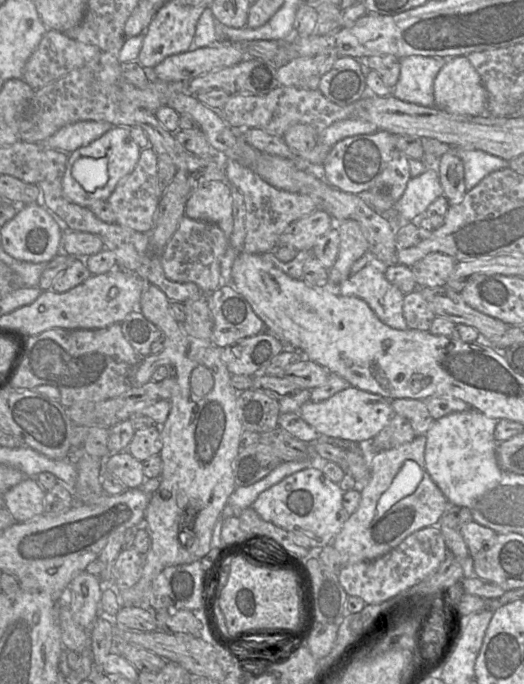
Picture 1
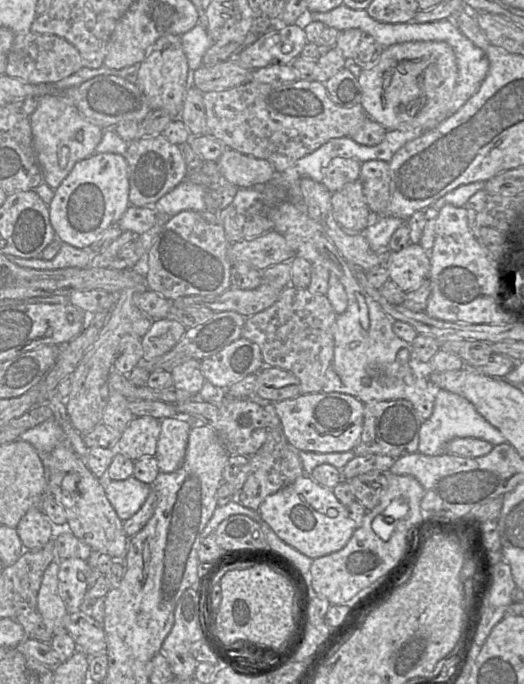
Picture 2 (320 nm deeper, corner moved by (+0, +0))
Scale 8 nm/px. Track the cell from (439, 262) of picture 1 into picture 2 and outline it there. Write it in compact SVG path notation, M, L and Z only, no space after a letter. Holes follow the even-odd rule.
M408 244L398 252L390 252L384 263L389 280L405 293L415 290L429 277L430 254L419 244Z

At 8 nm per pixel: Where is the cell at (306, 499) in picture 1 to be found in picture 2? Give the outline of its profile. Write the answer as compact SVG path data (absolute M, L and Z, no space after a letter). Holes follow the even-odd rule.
M302 475L291 484L267 496L258 509L262 519L285 543L311 559L341 550L352 537L356 524L333 490Z

